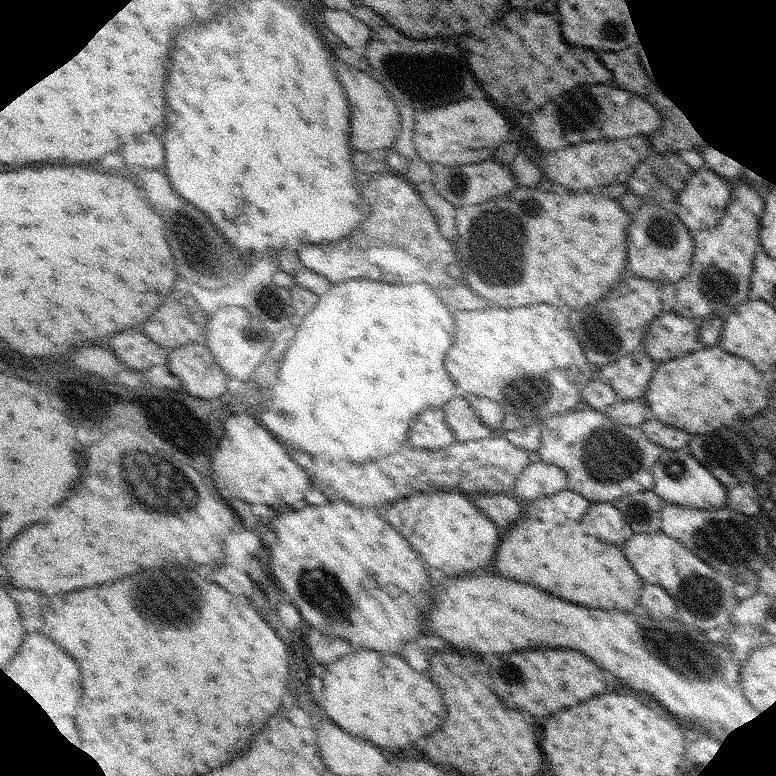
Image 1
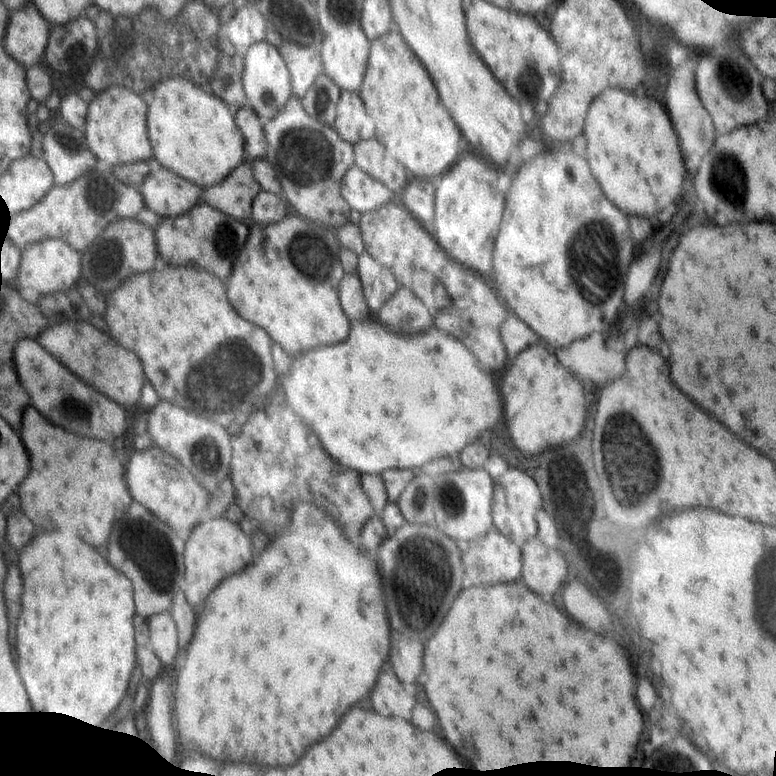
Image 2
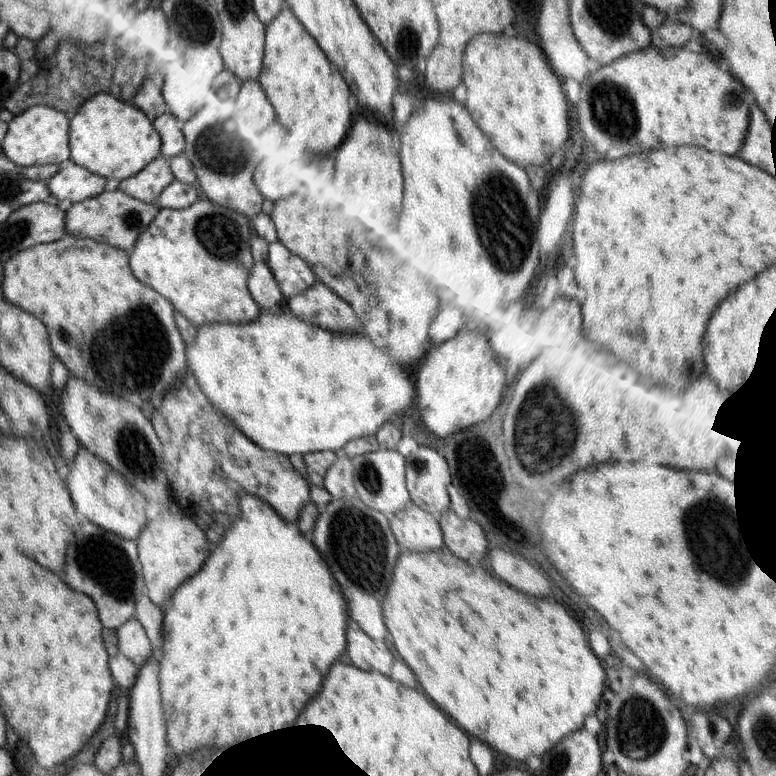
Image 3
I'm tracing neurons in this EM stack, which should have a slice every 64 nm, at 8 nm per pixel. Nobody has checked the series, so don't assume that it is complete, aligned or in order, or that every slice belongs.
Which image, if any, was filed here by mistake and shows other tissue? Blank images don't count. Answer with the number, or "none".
none

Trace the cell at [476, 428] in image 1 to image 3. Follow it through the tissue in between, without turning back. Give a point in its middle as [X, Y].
[293, 275]

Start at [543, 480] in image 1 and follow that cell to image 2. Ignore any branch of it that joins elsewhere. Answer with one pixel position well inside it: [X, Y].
[363, 193]

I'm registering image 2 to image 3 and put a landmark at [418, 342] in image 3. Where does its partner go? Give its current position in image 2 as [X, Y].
[492, 350]

